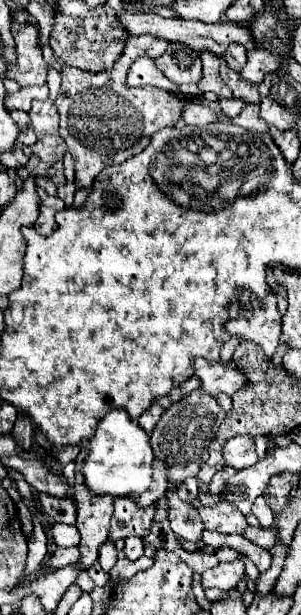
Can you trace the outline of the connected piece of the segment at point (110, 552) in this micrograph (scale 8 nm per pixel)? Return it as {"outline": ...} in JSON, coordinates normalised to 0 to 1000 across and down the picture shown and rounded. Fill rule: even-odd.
{"outline":[[[369,880],[342,883],[329,891],[329,912],[342,928],[362,932],[389,911],[382,885]]]}

